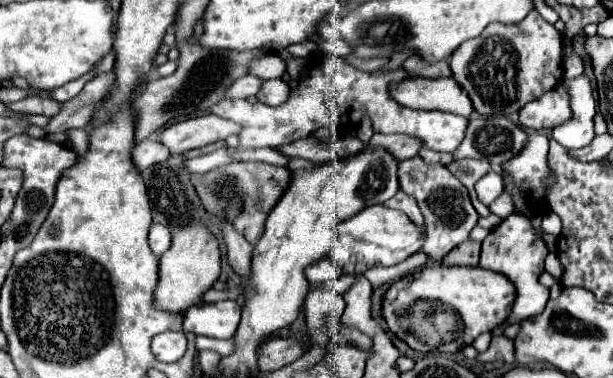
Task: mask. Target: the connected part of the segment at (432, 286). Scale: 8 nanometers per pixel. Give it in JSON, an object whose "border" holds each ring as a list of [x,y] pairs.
{"border":[[[429,263],[421,271],[395,281],[385,291],[381,317],[389,333],[419,353],[455,353],[471,345],[477,335],[493,331],[497,323],[501,325],[513,299],[515,287],[501,273],[481,267]]]}

